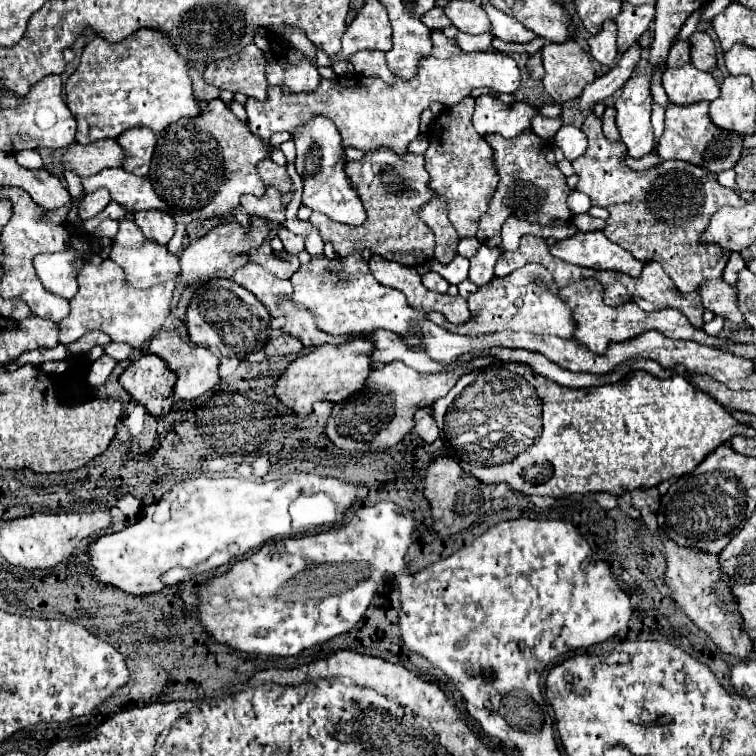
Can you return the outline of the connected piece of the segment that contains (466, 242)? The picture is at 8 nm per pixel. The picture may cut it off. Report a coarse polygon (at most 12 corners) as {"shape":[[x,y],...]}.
{"shape":[[461,238],[457,254],[471,258],[477,248],[477,238]]}

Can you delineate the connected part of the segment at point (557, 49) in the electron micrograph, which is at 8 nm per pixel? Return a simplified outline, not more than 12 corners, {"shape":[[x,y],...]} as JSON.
{"shape":[[575,40],[547,42],[543,88],[557,104],[597,78]]}

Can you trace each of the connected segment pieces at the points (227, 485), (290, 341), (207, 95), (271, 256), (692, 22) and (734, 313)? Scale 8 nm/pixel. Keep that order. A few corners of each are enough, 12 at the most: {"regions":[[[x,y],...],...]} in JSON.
{"regions":[[[311,472],[191,478],[101,536],[95,580],[135,596],[303,534],[297,494],[365,498]],[[273,330],[265,352],[271,354],[297,354],[303,344],[295,336],[285,336]],[[189,70],[199,100],[215,100],[219,88],[207,86],[203,74]],[[269,242],[251,250],[259,262],[279,278],[291,278],[301,266],[297,256],[275,254]],[[702,9],[693,12],[675,41],[689,39],[700,22]],[[725,280],[703,282],[701,302],[725,320],[741,324],[735,294]]]}

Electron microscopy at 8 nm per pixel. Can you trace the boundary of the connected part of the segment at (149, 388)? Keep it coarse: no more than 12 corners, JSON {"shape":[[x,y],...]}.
{"shape":[[151,352],[119,376],[153,416],[171,410],[175,372]]}

